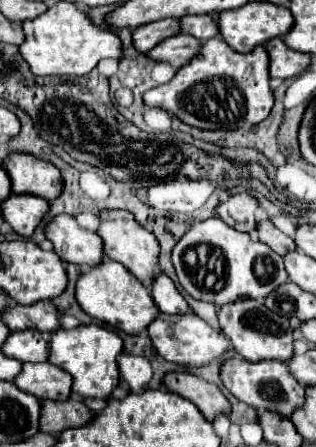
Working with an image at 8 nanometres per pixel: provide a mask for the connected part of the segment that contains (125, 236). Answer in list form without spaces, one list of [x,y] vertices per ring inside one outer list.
[[[101,209],[99,211],[99,237],[103,239],[103,255],[123,263],[141,283],[151,283],[159,257],[159,243],[145,227],[141,227],[129,211]]]

